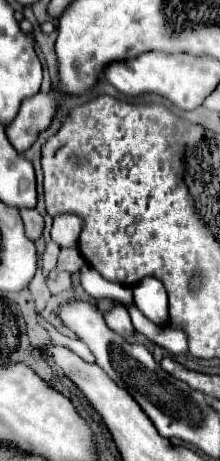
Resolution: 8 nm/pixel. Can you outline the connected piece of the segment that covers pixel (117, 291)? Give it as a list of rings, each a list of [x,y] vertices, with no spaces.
[[[83,264],[79,268],[79,278],[81,278],[81,286],[83,290],[93,296],[93,298],[115,298],[121,300],[124,304],[134,304],[132,290],[128,286],[121,284],[111,284],[107,280],[103,280],[89,264]]]

